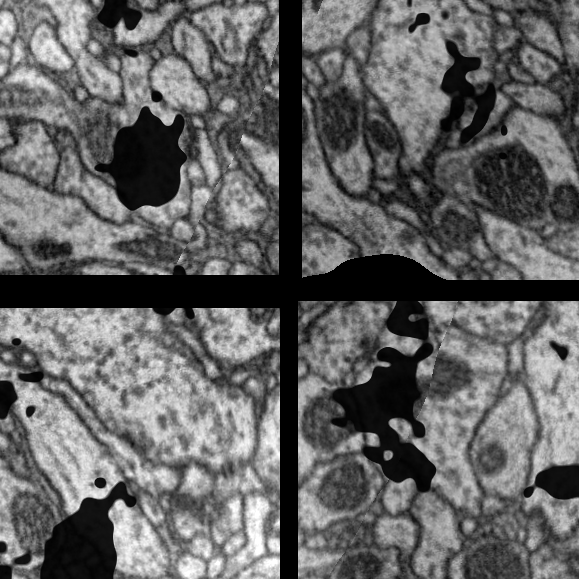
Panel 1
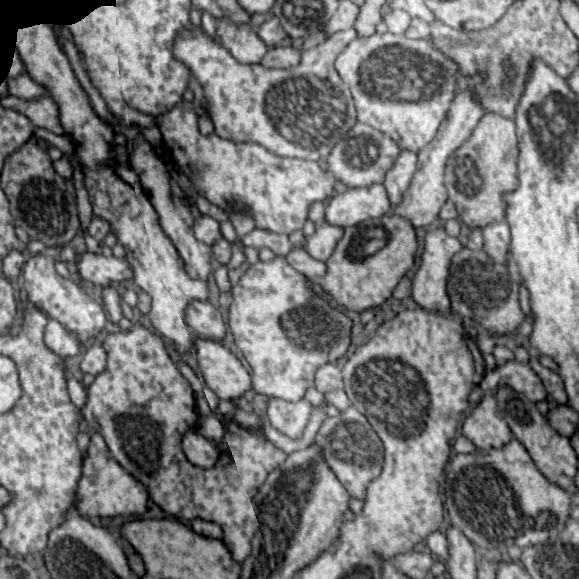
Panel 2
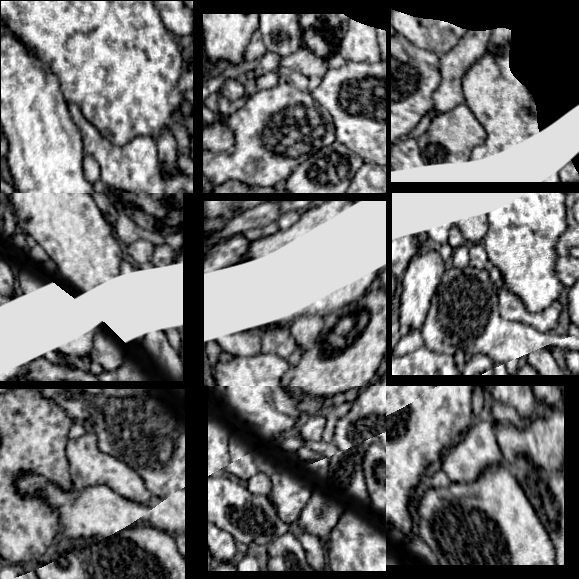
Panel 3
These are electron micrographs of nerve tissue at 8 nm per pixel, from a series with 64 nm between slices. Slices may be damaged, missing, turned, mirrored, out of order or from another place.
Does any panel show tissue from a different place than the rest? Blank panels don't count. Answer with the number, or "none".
none

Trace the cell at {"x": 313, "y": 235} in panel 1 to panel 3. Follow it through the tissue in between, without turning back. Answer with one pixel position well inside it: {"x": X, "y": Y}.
{"x": 365, "y": 552}

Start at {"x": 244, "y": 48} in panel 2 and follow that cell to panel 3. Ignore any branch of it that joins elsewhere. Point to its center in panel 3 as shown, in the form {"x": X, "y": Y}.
{"x": 232, "y": 89}

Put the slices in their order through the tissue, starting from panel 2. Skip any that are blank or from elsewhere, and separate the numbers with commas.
2, 3, 1

